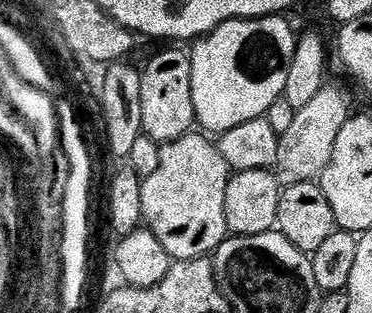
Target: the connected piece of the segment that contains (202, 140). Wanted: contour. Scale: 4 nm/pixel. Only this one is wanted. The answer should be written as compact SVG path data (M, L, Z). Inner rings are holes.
M192 131L175 141L160 144L159 150L161 160L157 171L142 178L141 207L146 228L157 235L172 262L210 258L229 236L225 223L229 170L225 159L221 159L219 146L210 136Z

